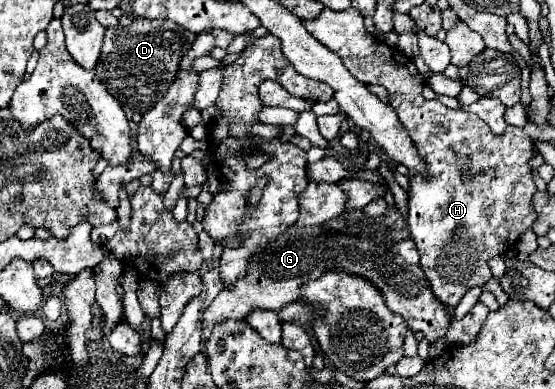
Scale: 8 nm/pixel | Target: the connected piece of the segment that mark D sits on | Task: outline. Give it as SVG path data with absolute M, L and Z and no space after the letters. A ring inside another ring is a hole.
M137 18L127 28L119 26L105 30L95 74L119 100L119 104L139 104L141 110L147 110L155 104L155 100L159 100L159 96L163 96L163 92L167 92L171 80L175 80L179 60L187 54L193 42L195 34L171 20Z

